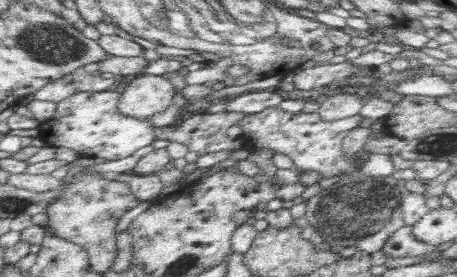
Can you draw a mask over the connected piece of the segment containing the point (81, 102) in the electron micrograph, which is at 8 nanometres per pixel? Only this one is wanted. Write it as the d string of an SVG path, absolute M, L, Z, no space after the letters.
M113 89L101 92L79 92L70 94L64 101L56 104L55 114L43 123L40 123L37 127L39 130L39 136L44 141L46 146L56 146L59 148L69 148L69 150L75 150L78 154L84 155L87 158L87 162L91 162L94 157L101 157L103 160L121 160L121 158L127 158L132 156L133 152L143 148L143 146L149 146L156 140L154 135L154 128L147 120L136 119L133 117L125 116L118 111L117 105L120 94Z

